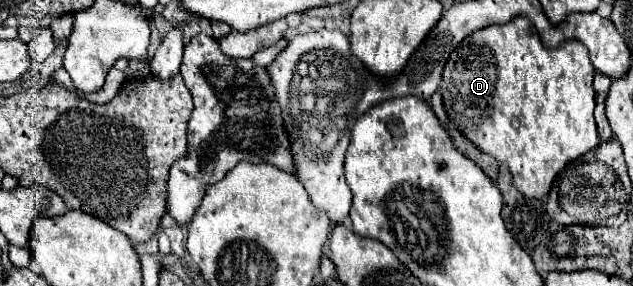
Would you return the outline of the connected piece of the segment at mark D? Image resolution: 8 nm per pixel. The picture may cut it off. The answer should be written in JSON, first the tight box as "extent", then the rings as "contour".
{"extent":[440,17,600,199],"contour":[[[516,17],[514,21],[510,23],[504,23],[504,25],[488,25],[486,29],[480,29],[480,31],[474,31],[470,37],[464,37],[462,43],[452,51],[452,55],[448,57],[448,63],[444,67],[444,75],[442,75],[442,83],[440,83],[440,91],[442,91],[442,97],[444,97],[444,109],[448,113],[448,117],[456,123],[456,127],[478,147],[482,149],[484,153],[492,155],[498,163],[506,163],[510,167],[510,173],[512,173],[512,181],[514,181],[514,187],[528,199],[542,199],[548,195],[550,187],[552,187],[552,181],[556,179],[558,171],[562,167],[566,167],[572,159],[580,157],[582,153],[588,153],[590,149],[594,149],[600,139],[598,139],[598,133],[596,133],[596,121],[594,121],[594,87],[592,87],[592,79],[594,79],[594,67],[592,67],[592,61],[588,57],[588,49],[580,45],[578,39],[570,39],[570,41],[564,41],[562,45],[558,47],[546,47],[542,43],[542,39],[538,37],[538,31],[534,29],[534,25],[530,23],[528,17]]]}

